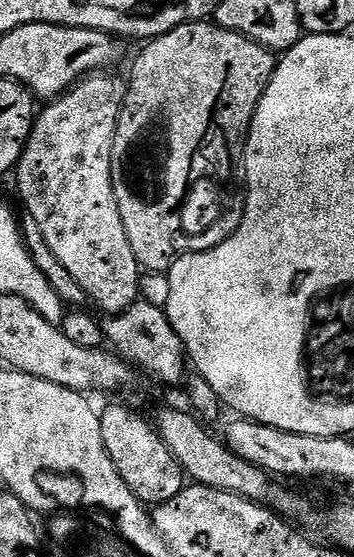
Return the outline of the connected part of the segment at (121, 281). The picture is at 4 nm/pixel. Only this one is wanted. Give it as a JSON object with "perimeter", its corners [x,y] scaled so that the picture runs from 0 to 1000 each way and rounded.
{"perimeter":[[[254,131],[240,142],[220,144],[198,162],[178,165],[161,178],[138,180],[130,192],[105,201],[96,215],[96,230],[85,233],[85,244],[73,264],[62,269],[62,280],[45,302],[51,314],[51,350],[62,355],[71,384],[102,390],[102,404],[113,404],[113,418],[124,418],[124,433],[136,433],[136,447],[203,490],[203,497],[226,512],[226,519],[243,528],[246,539],[280,551],[280,560],[299,558],[302,567],[336,566],[342,558],[362,557],[370,548],[395,537],[395,481],[384,469],[384,454],[373,454],[373,440],[362,440],[362,418],[350,418],[350,397],[339,390],[339,375],[328,368],[328,346],[316,339],[316,268],[328,253],[328,224],[345,201],[345,183],[356,172],[356,149],[333,144],[311,131]]]}

